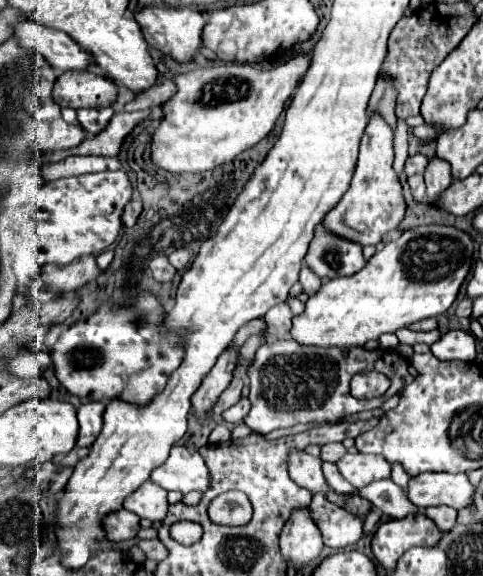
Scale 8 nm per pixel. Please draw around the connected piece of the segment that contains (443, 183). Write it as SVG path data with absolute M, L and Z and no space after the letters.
M431 159L431 167L427 167L425 175L427 183L427 205L435 205L435 201L441 197L441 193L453 183L451 169L441 159Z

